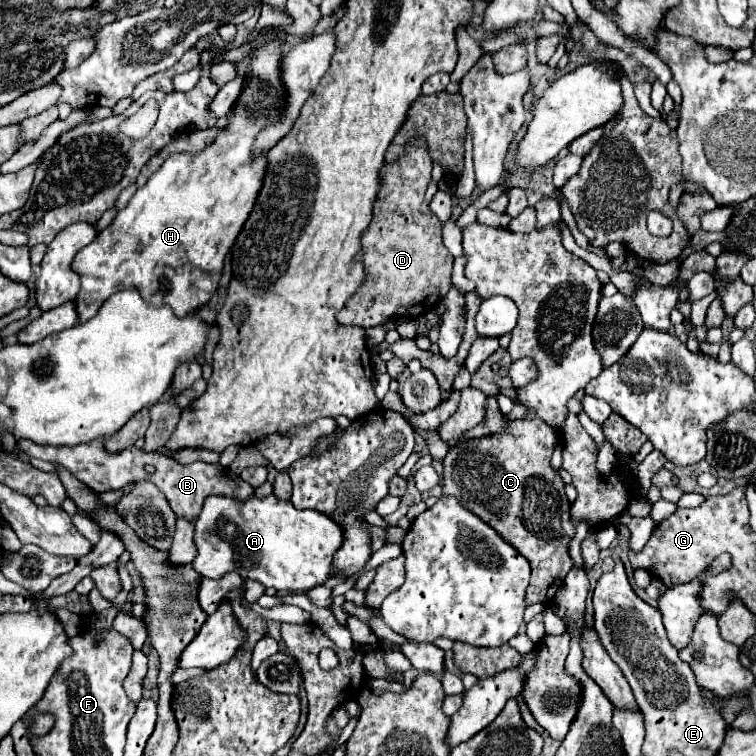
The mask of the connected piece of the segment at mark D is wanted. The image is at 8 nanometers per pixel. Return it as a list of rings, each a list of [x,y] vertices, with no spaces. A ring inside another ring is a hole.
[[[420,140],[414,144],[408,144],[408,150],[398,162],[384,166],[382,170],[384,186],[374,206],[374,218],[368,230],[362,234],[366,282],[348,300],[348,304],[336,314],[340,324],[372,328],[372,326],[384,324],[386,320],[418,318],[432,312],[436,304],[444,298],[444,294],[448,294],[454,258],[442,242],[442,222],[436,218],[436,214],[430,210],[428,202],[424,200],[424,192],[430,184],[430,172],[432,172],[432,158],[428,156],[426,144]]]

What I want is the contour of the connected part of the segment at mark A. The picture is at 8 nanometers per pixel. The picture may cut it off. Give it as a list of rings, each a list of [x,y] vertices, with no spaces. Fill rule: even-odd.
[[[274,494],[262,500],[252,496],[244,504],[236,504],[228,496],[208,496],[194,526],[194,544],[198,556],[194,558],[192,566],[198,570],[198,574],[222,578],[226,572],[238,572],[244,580],[258,580],[266,588],[276,588],[278,592],[308,592],[314,586],[326,584],[334,572],[334,554],[344,544],[344,528],[332,518],[316,510],[298,510],[290,500],[280,500]]]

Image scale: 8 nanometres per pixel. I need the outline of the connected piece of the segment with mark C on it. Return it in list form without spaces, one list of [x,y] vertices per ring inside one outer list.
[[[514,420],[506,432],[466,440],[454,448],[448,450],[448,456],[444,460],[444,478],[442,478],[442,494],[454,494],[460,498],[464,508],[480,516],[484,522],[488,522],[498,534],[510,542],[520,554],[524,554],[530,560],[532,566],[532,580],[526,592],[526,602],[544,602],[550,604],[554,600],[557,590],[562,585],[568,570],[574,566],[574,560],[570,558],[568,546],[574,538],[574,526],[570,524],[570,502],[564,494],[564,482],[560,474],[550,466],[552,452],[556,448],[556,430],[550,430],[550,426],[542,420]]]

